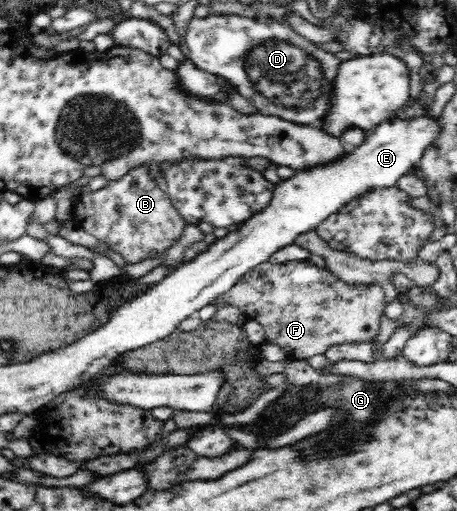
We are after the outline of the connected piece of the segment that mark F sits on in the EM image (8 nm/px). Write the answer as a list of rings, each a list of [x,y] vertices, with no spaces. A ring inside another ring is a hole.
[[[293,260],[283,264],[265,262],[222,295],[216,302],[237,306],[249,318],[258,320],[265,329],[265,341],[281,347],[290,358],[304,359],[324,354],[329,347],[341,344],[371,344],[379,332],[383,316],[385,292],[379,285],[349,284],[337,278],[327,268],[319,268],[308,260]]]

